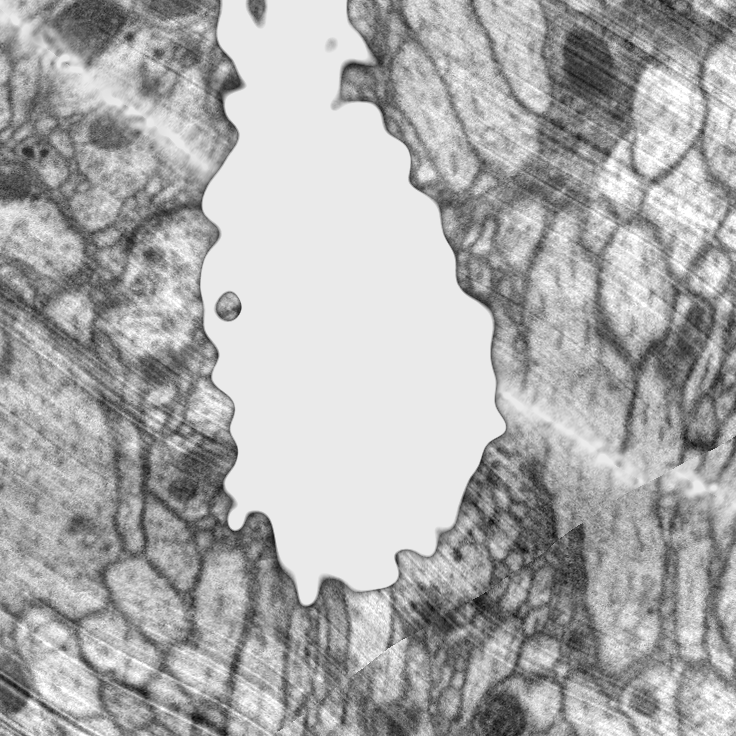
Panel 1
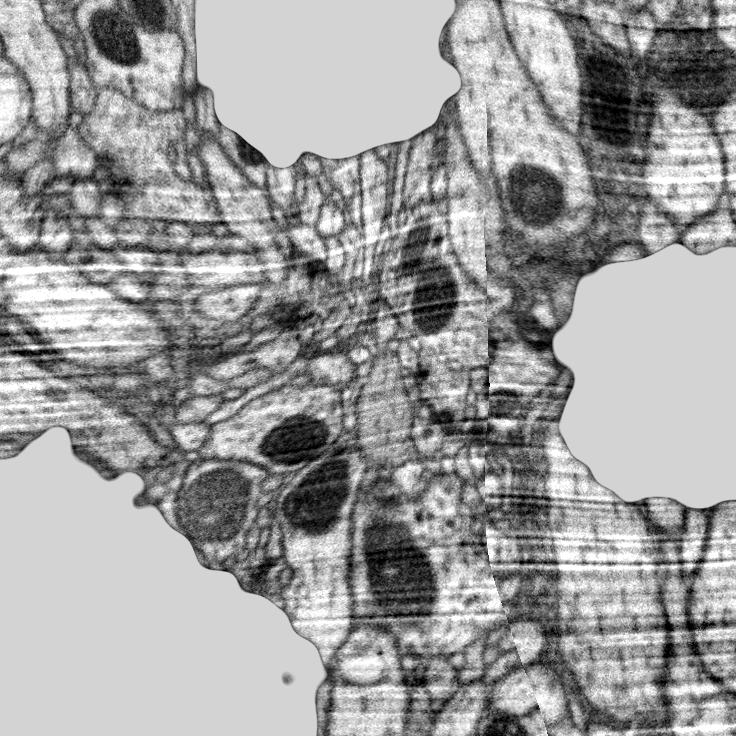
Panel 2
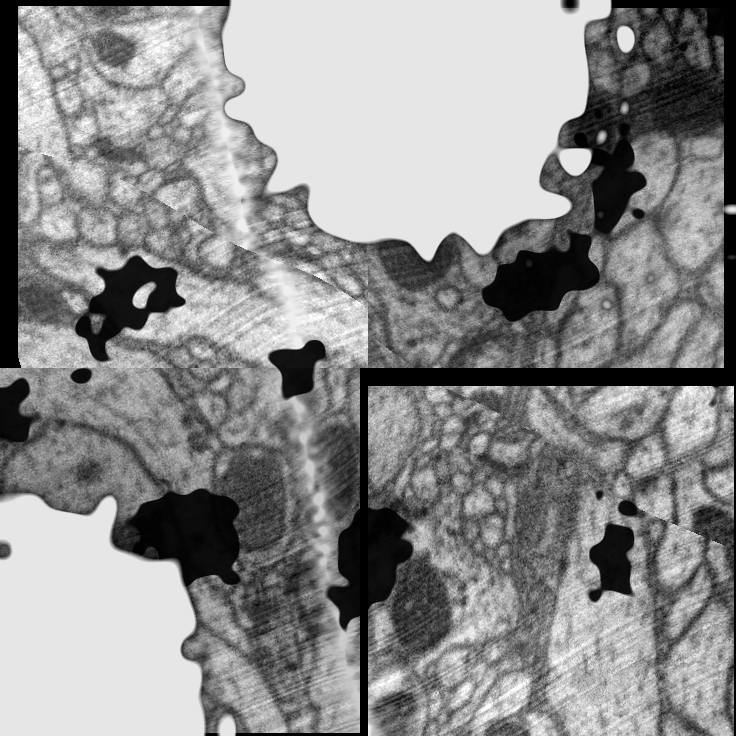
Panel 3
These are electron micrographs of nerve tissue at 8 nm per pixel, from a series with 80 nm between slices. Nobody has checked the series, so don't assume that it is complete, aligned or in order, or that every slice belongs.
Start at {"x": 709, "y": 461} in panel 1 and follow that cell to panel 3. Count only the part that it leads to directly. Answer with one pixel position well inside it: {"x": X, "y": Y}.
{"x": 724, "y": 484}

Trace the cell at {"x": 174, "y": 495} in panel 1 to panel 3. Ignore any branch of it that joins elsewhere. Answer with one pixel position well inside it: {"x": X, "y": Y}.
{"x": 253, "y": 502}

